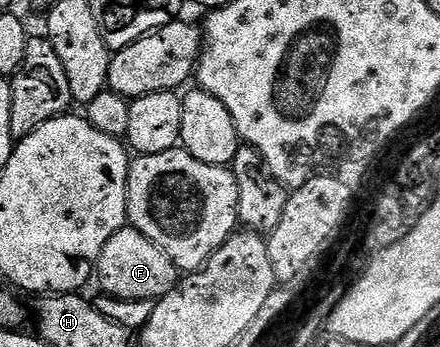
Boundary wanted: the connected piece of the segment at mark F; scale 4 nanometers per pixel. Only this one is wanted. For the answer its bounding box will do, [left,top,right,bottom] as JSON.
[94,227,181,301]

